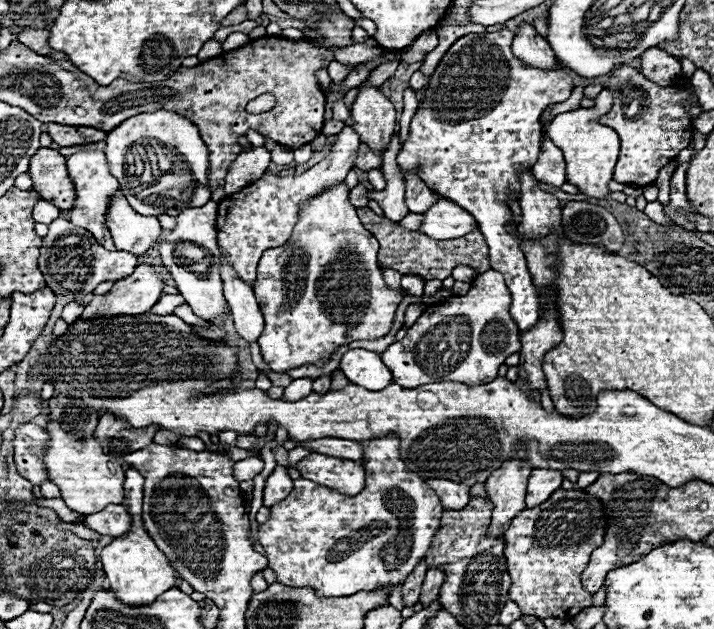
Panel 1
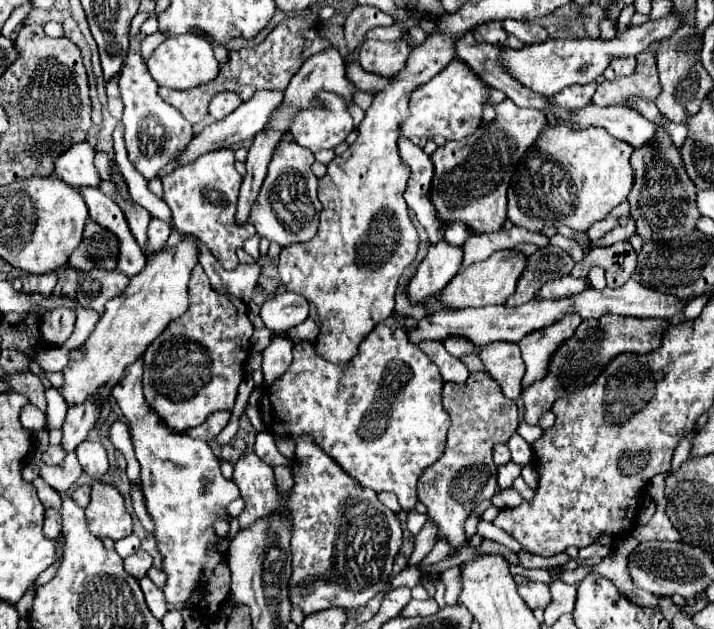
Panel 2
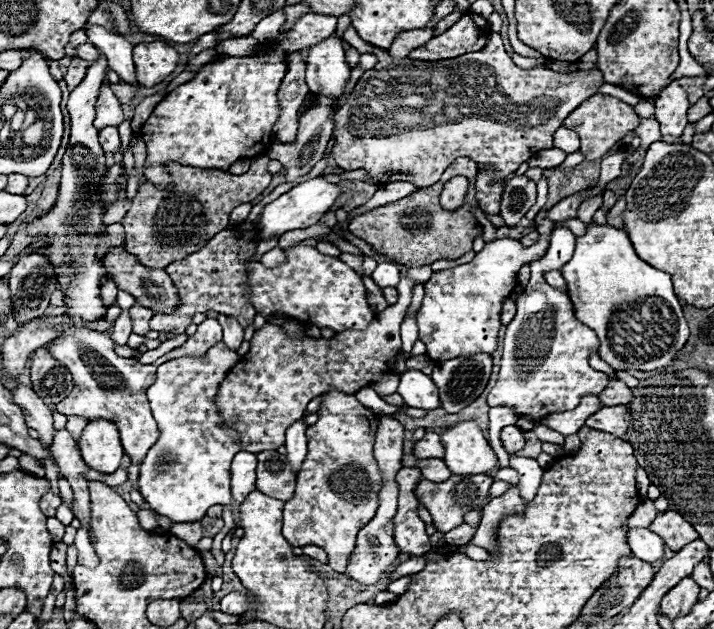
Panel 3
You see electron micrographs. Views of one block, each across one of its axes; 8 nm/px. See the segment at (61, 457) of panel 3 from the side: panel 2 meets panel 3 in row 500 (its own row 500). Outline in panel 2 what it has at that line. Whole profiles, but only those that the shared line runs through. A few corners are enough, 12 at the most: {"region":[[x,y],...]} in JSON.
{"region":[[78,486],[70,494],[78,506],[90,502],[90,486]]}

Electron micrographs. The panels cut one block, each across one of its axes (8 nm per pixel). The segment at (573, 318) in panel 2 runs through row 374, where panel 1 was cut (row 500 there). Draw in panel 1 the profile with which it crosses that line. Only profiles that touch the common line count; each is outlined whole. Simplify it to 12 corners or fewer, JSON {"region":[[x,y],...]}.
{"region":[[534,468],[526,508],[548,500],[560,488],[560,470]]}

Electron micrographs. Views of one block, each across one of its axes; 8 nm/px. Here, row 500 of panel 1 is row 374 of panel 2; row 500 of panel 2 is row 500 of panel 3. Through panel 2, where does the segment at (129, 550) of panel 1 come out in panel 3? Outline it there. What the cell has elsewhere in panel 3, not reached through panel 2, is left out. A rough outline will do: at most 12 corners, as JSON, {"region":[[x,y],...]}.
{"region":[[224,342],[158,366],[140,494],[172,522],[230,504],[242,450],[216,392]]}

